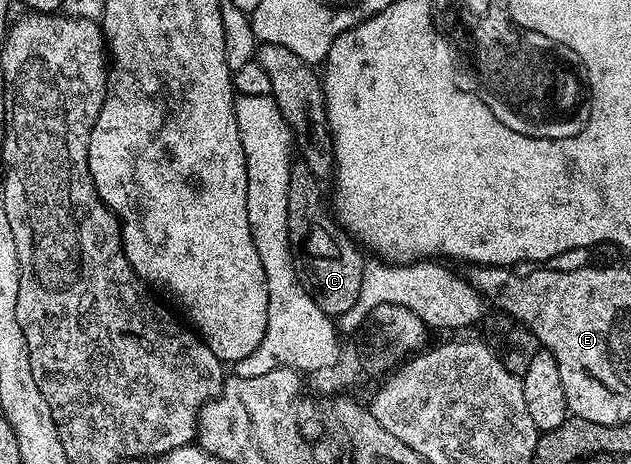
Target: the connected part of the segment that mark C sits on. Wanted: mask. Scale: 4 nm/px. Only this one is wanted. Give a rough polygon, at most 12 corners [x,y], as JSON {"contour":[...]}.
{"contour":[[303,160],[289,243],[307,294],[338,319],[361,295],[360,246]]}

